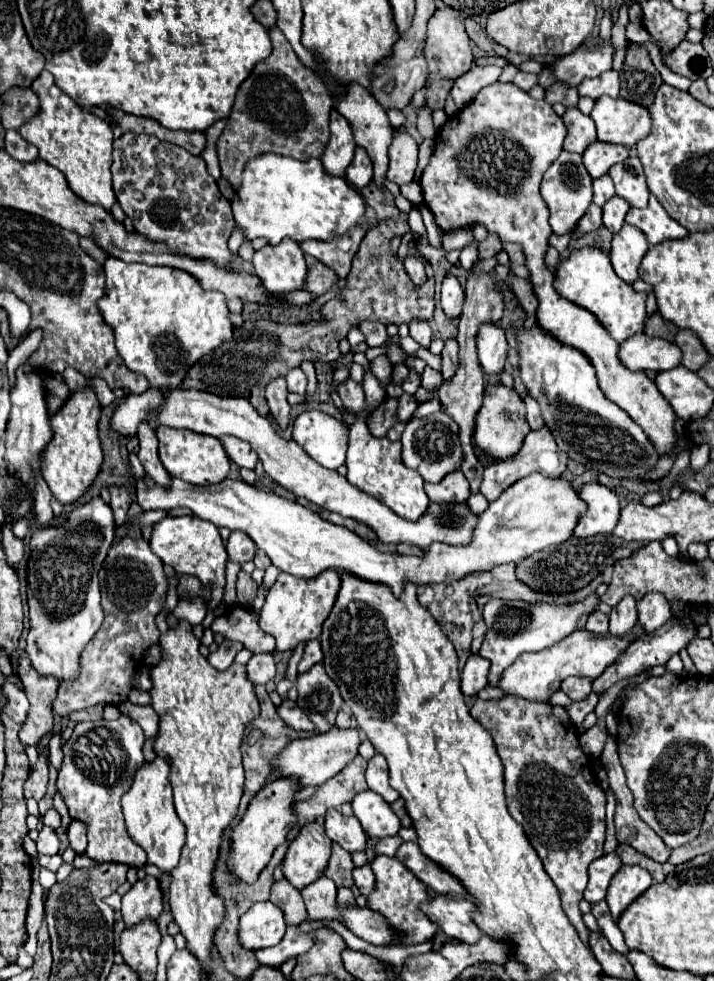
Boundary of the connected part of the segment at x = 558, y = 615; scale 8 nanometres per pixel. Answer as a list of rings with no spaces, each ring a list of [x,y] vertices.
[[[596,593],[590,595],[586,601],[576,605],[548,605],[548,603],[534,603],[528,605],[526,601],[502,601],[502,599],[490,599],[484,607],[484,623],[488,625],[486,639],[480,647],[480,655],[488,659],[490,665],[490,687],[498,687],[498,681],[502,677],[502,671],[510,667],[522,653],[526,651],[542,651],[550,647],[552,643],[558,643],[572,631],[576,631],[576,623],[580,617],[588,617],[598,607]]]

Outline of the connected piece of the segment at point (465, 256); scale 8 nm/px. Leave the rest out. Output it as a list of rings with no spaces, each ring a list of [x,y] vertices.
[[[472,241],[472,243],[468,243],[468,245],[462,249],[462,253],[460,253],[460,263],[462,263],[462,267],[468,271],[468,269],[474,265],[476,259],[478,259],[478,241]]]

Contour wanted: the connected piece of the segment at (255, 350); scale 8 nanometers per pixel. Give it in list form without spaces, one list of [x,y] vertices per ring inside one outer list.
[[[400,213],[398,217],[380,221],[370,229],[360,245],[358,255],[354,257],[352,271],[346,279],[346,287],[330,299],[322,309],[320,321],[308,321],[300,325],[282,325],[274,321],[244,321],[242,327],[234,327],[230,343],[222,343],[214,355],[202,357],[182,381],[182,389],[200,389],[206,393],[222,397],[244,397],[252,407],[266,417],[268,405],[264,399],[266,385],[276,377],[286,377],[290,369],[300,367],[302,361],[322,361],[332,363],[342,353],[338,351],[340,339],[362,321],[380,321],[402,325],[412,319],[430,319],[434,313],[435,280],[428,277],[424,285],[414,285],[404,269],[404,263],[390,249],[394,237],[410,233],[408,215]]]

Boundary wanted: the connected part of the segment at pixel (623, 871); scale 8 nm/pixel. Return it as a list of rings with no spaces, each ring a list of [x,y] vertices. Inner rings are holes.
[[[622,865],[614,875],[606,895],[606,903],[610,907],[614,921],[618,921],[622,911],[636,897],[640,897],[650,885],[652,885],[652,875],[646,869],[642,869],[640,865]]]

